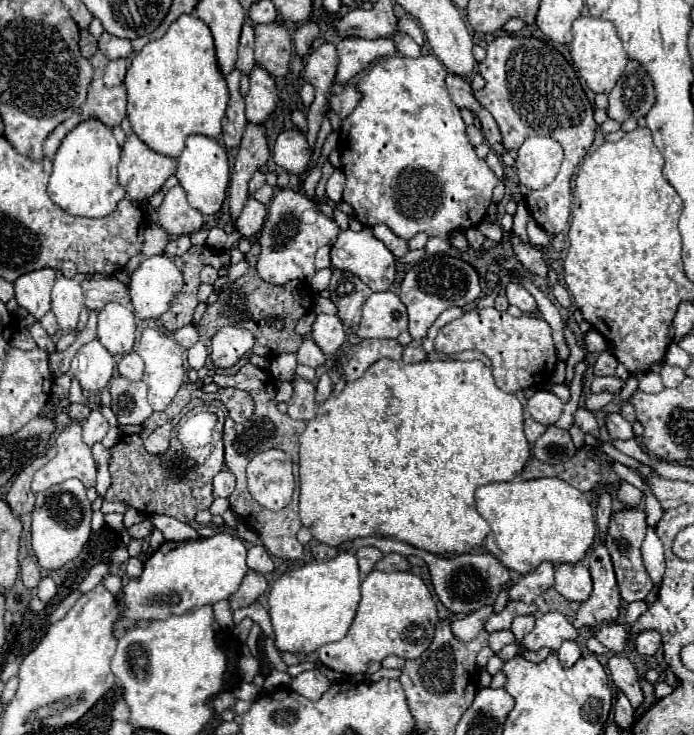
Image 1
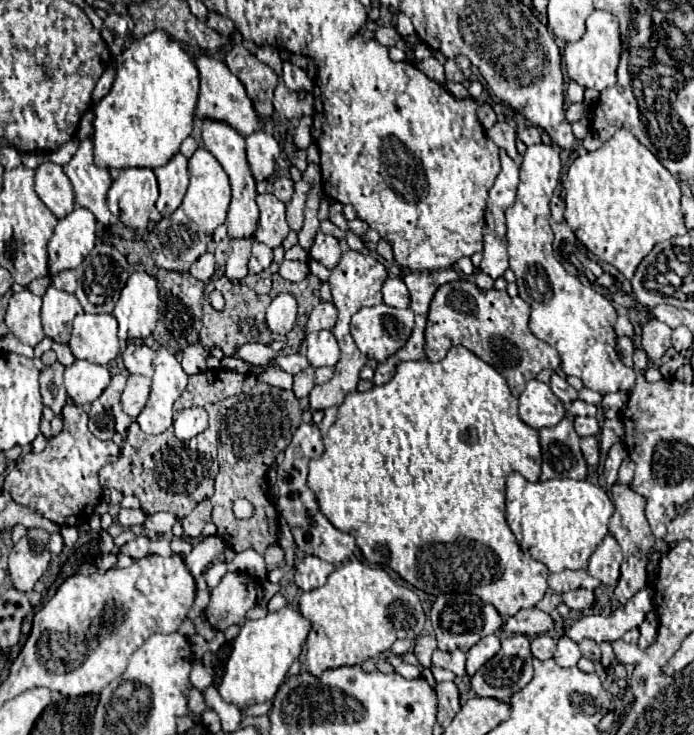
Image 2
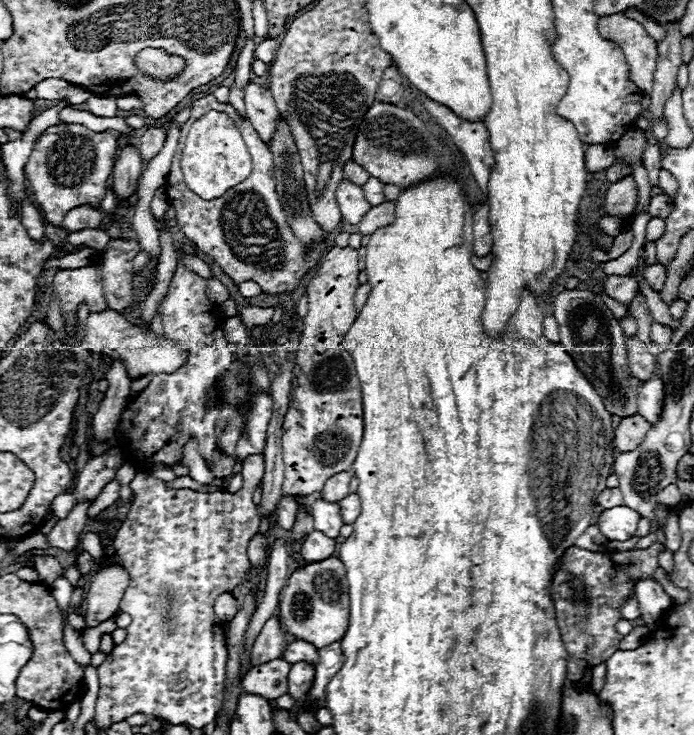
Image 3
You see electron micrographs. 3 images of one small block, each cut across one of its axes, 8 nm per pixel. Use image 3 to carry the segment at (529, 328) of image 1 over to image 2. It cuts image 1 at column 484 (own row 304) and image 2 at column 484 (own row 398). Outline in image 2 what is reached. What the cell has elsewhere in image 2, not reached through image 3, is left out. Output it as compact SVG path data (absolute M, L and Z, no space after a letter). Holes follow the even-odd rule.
M456 280L440 286L430 302L426 322L426 356L430 362L438 362L452 346L462 344L486 364L496 368L508 382L514 396L520 396L526 382L536 378L544 368L556 370L560 366L558 352L536 338L530 328L530 306L522 298L510 298L506 290L480 290L470 280Z

